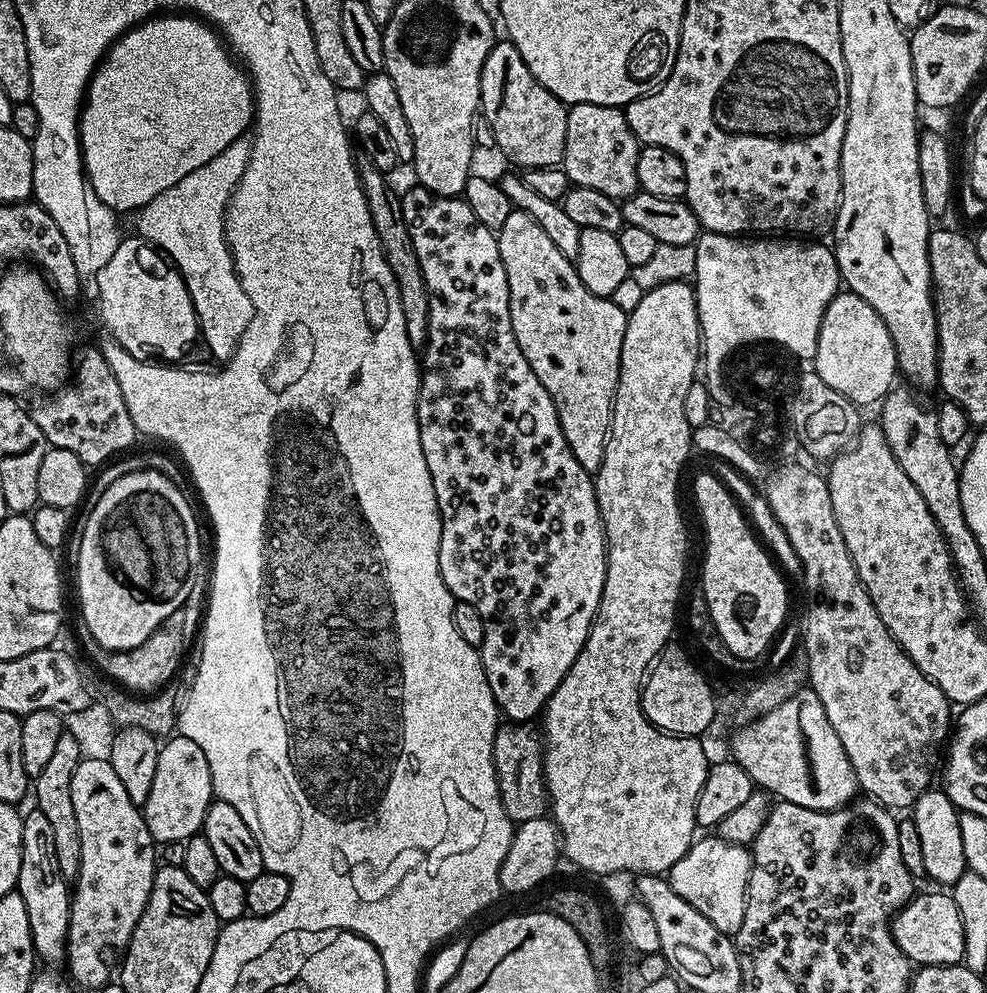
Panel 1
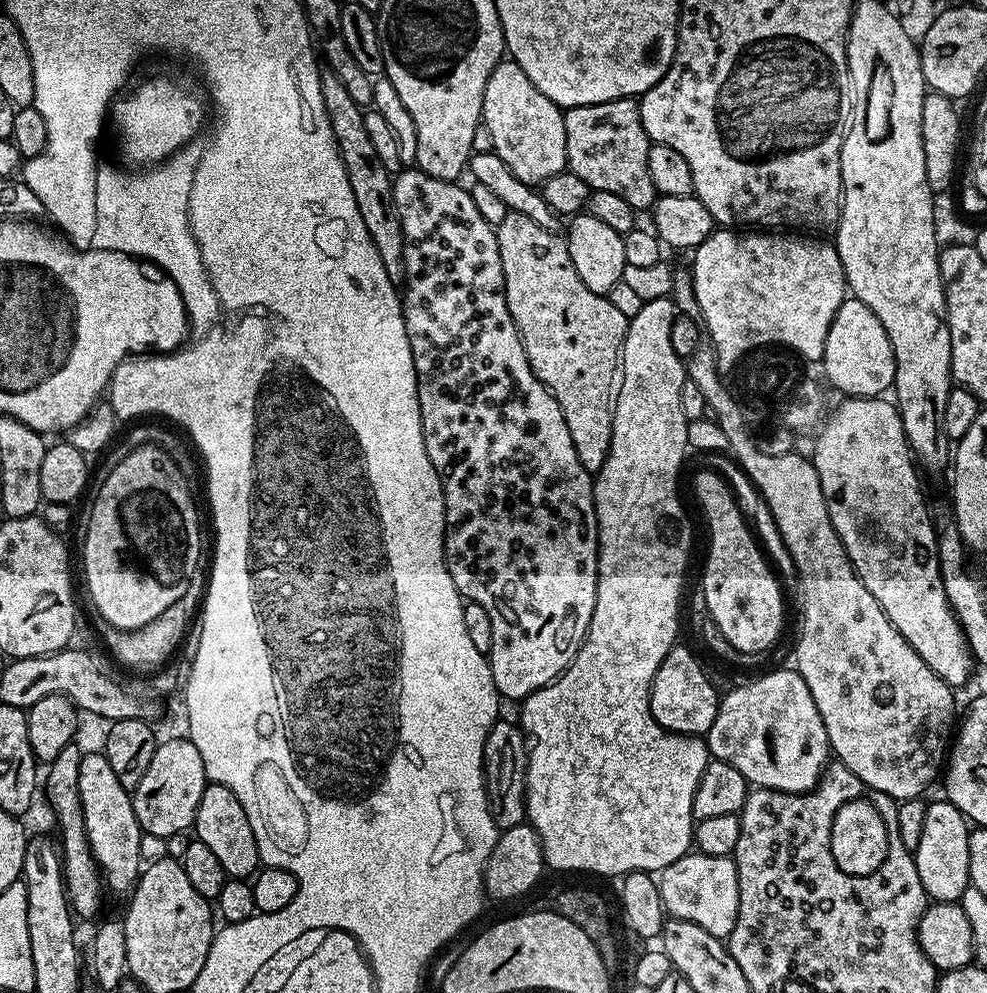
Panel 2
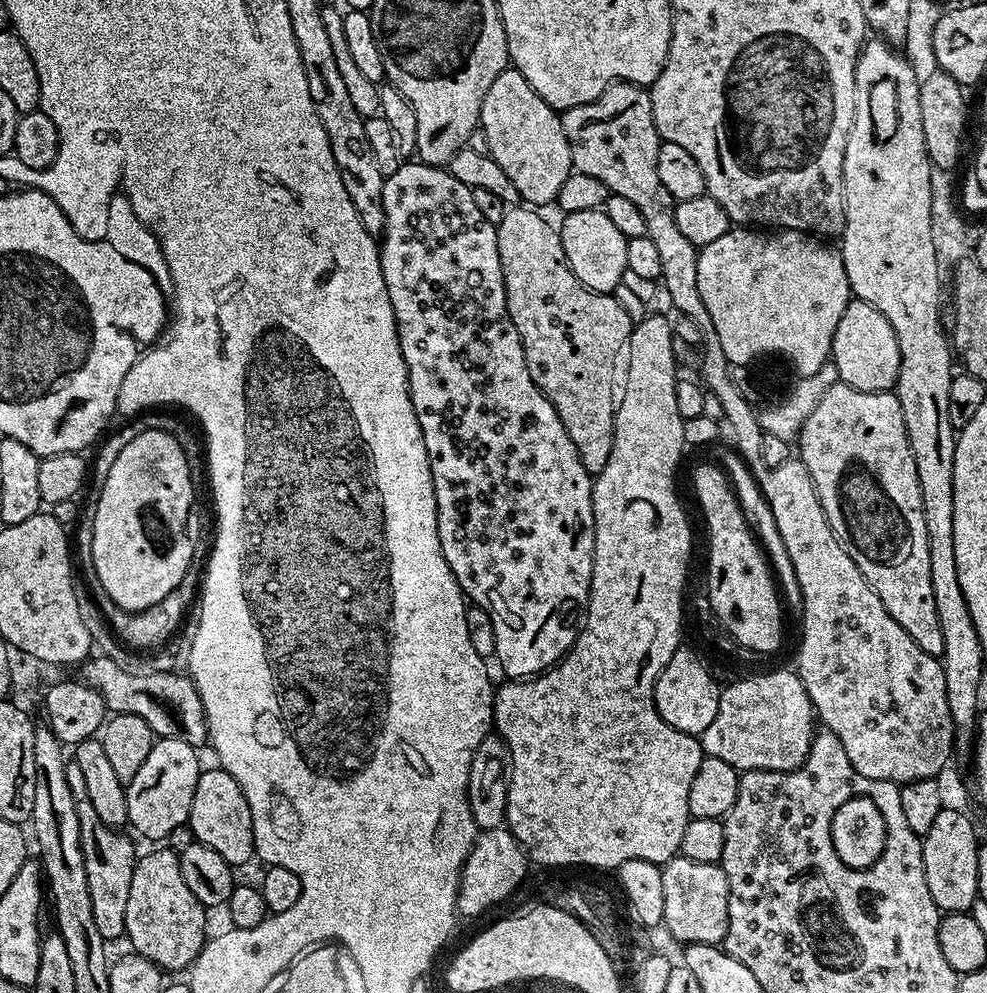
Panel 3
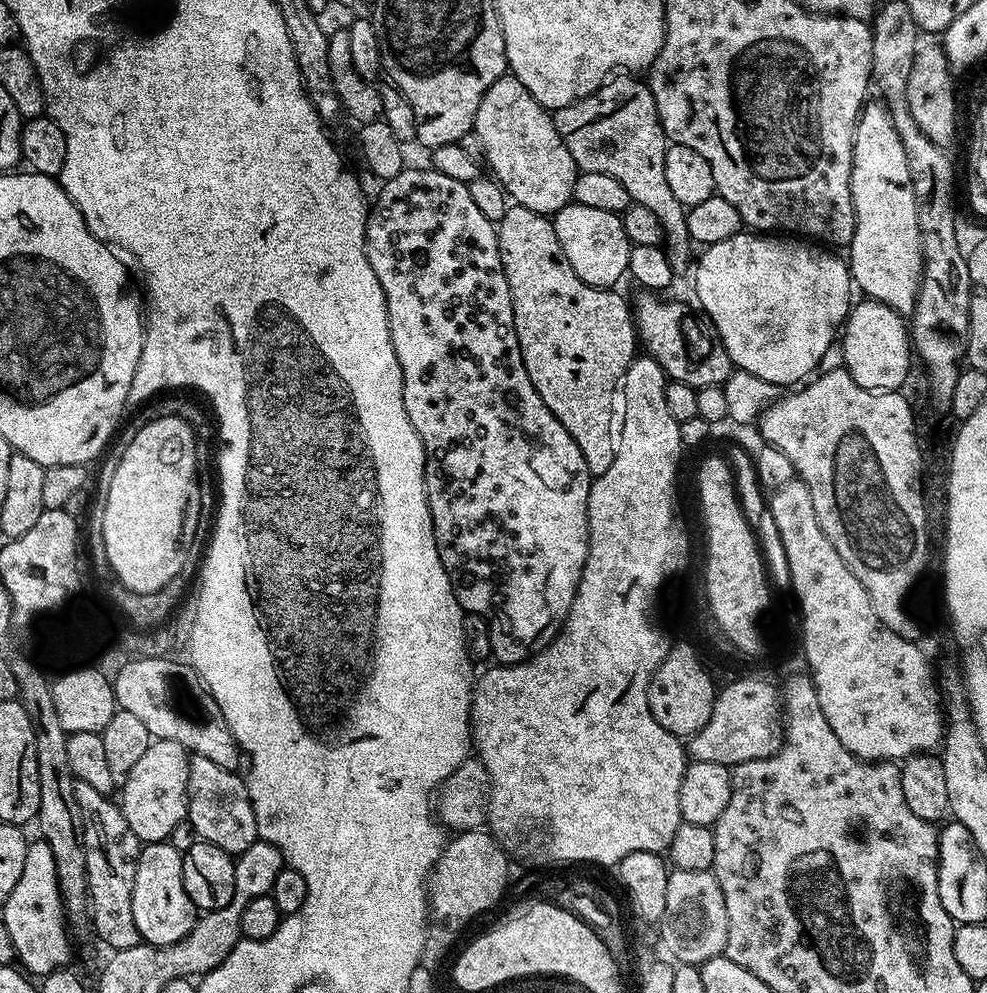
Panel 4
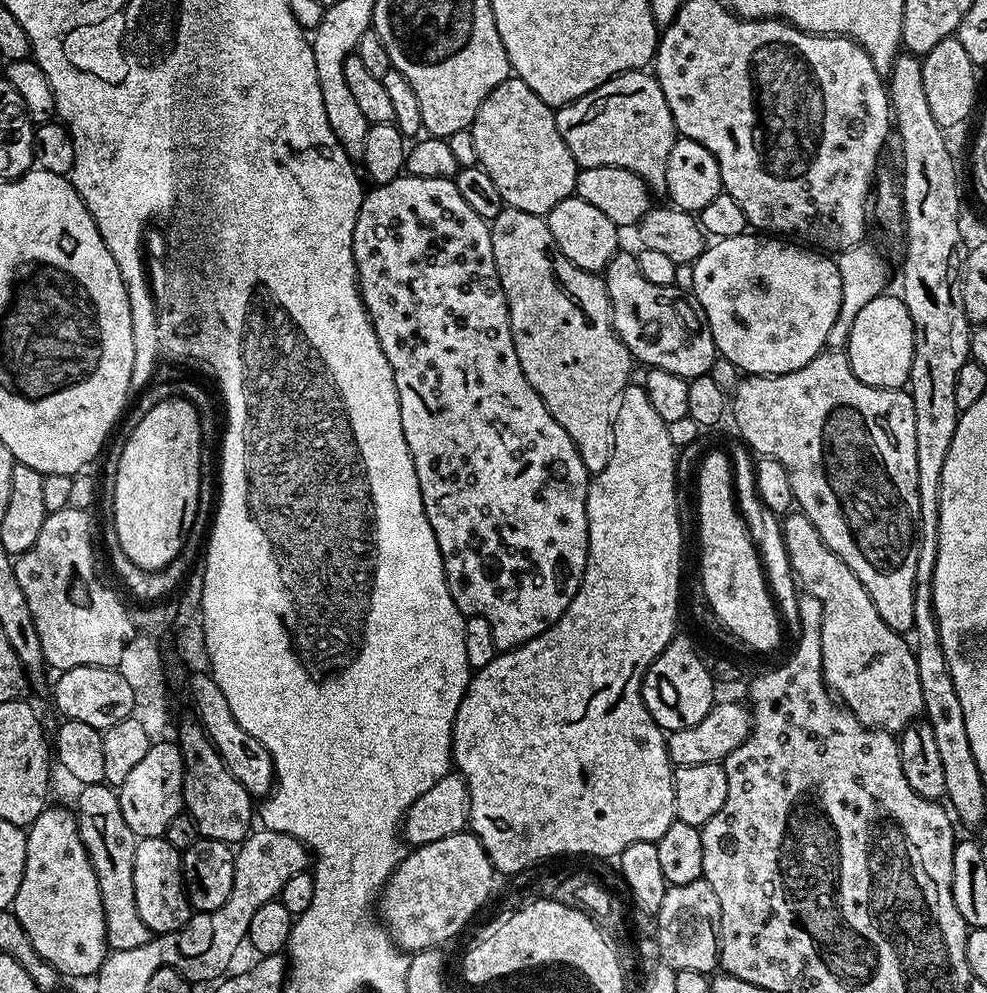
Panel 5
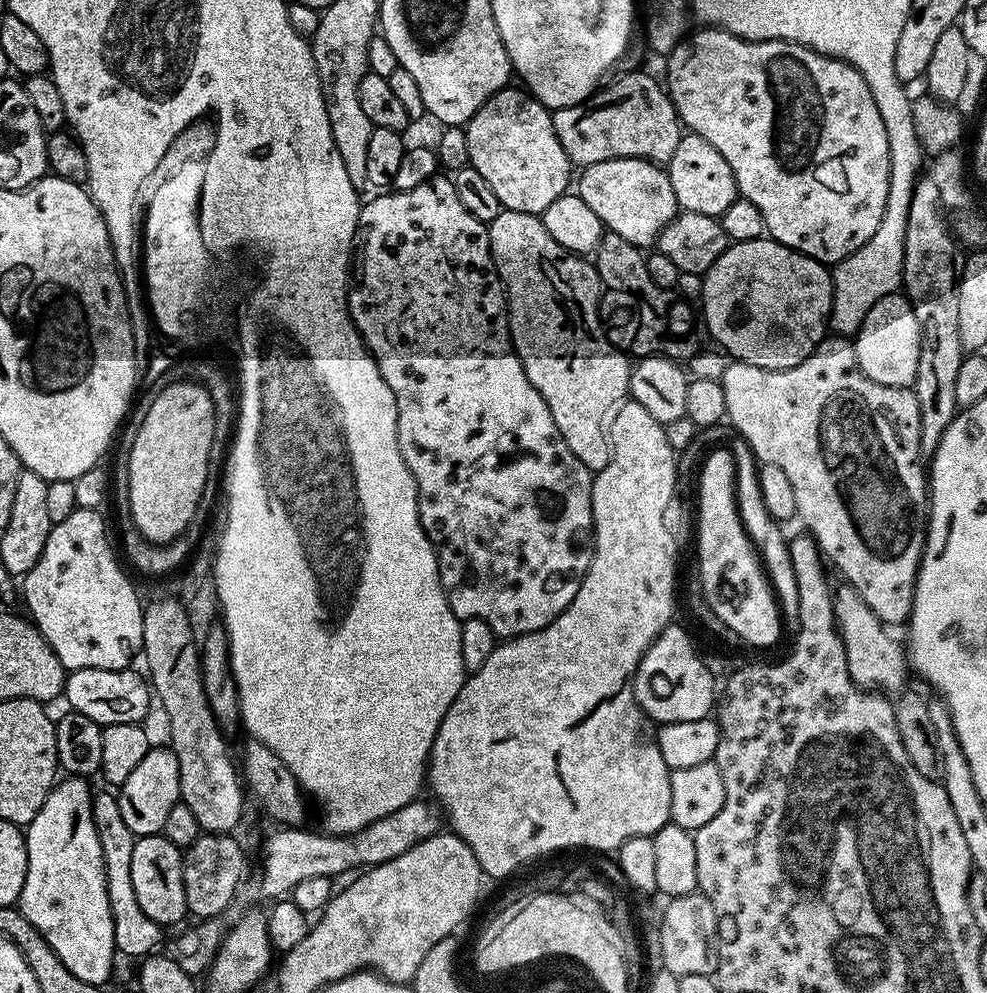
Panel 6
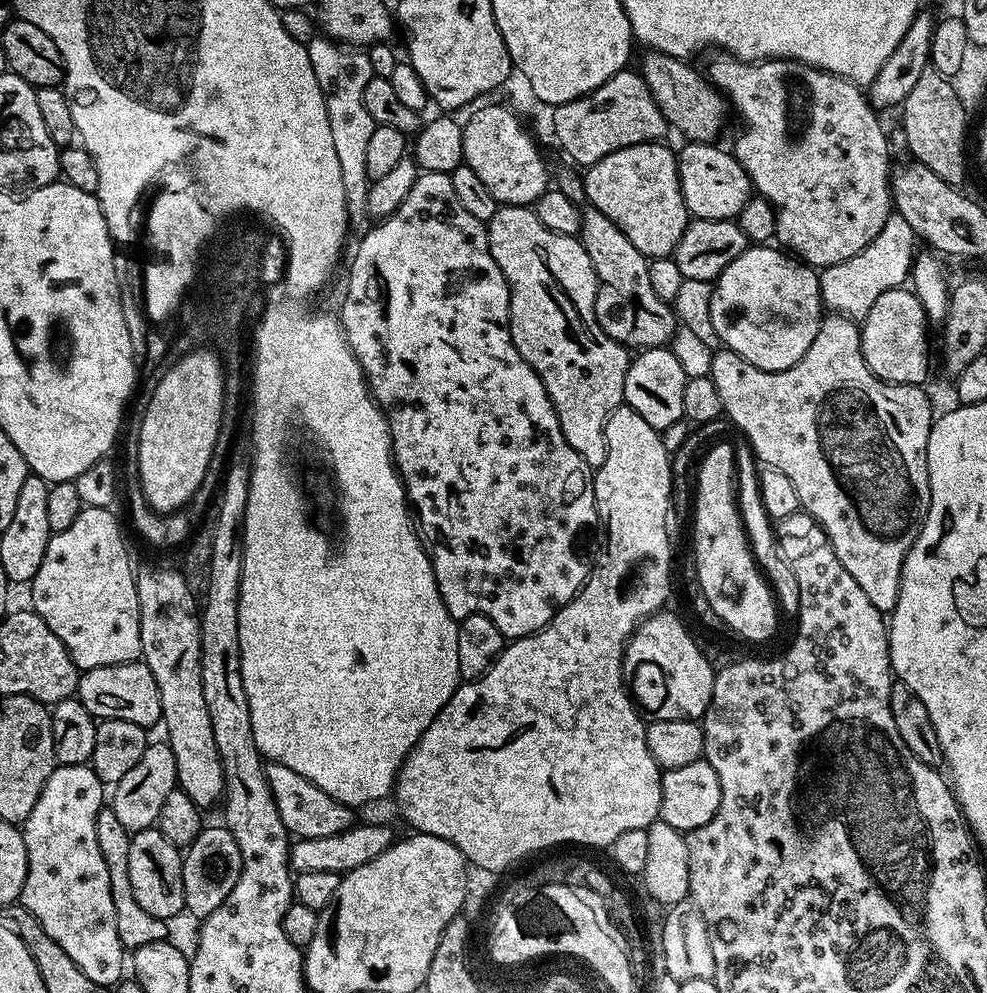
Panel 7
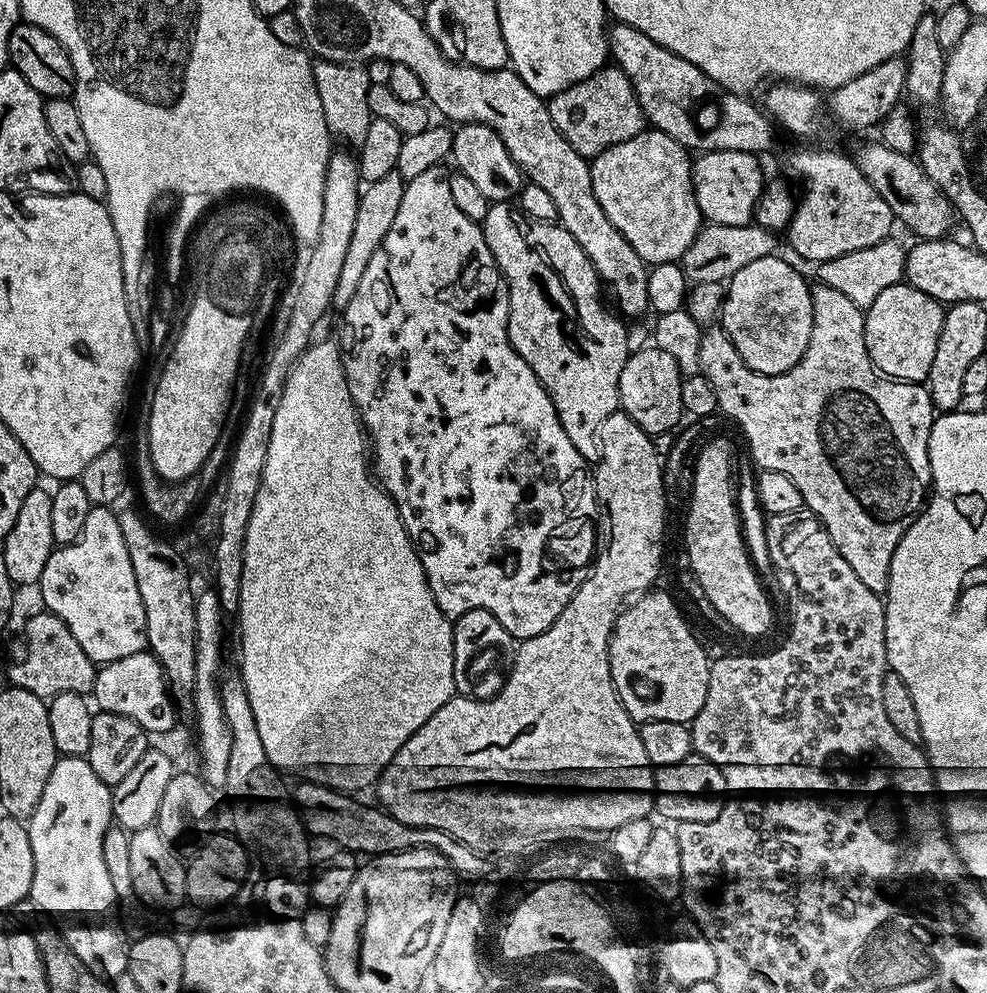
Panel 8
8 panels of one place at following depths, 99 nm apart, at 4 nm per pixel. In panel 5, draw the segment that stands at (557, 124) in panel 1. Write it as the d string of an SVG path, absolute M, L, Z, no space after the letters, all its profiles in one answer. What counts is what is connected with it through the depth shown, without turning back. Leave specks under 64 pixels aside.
M509 75L508 79L490 90L482 106L478 106L478 114L472 120L470 131L474 138L477 165L484 168L486 174L490 174L507 207L547 217L551 208L575 193L578 165L558 130L556 112L546 102L542 102L542 98L538 98L519 76Z

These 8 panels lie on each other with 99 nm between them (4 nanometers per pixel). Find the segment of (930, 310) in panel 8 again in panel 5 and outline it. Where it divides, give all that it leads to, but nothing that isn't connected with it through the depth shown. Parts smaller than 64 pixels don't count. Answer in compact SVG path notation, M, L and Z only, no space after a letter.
M885 294L866 302L854 318L854 326L848 335L846 355L852 373L866 386L903 389L912 375L912 355L916 345L916 330L899 295Z

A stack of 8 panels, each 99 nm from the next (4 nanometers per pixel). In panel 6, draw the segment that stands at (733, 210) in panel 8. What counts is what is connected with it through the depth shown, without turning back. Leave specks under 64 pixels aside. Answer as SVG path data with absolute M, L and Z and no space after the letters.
M681 135L678 150L674 150L668 159L666 171L670 186L674 186L676 203L683 211L719 218L738 199L736 179L730 170L730 162L726 162L726 158L722 158L722 154L718 154L718 150L701 136Z

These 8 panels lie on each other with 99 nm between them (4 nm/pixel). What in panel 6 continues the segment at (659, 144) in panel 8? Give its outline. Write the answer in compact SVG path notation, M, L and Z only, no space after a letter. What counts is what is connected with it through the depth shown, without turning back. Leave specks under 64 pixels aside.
M616 156L613 160L587 165L581 172L584 173L581 176L579 173L578 176L578 194L582 202L586 202L586 206L590 206L594 214L598 214L598 218L611 235L626 238L626 242L635 244L641 250L647 249L647 244L655 245L660 231L678 214L674 186L670 186L668 173L661 165L653 164L651 160L638 156Z

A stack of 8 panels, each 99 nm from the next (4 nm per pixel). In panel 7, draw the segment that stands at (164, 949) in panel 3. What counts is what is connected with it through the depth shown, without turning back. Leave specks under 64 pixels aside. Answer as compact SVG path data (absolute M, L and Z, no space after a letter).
M156 826L141 832L133 832L131 837L128 861L130 862L130 886L134 886L134 898L138 898L138 906L142 906L146 914L154 914L154 918L172 922L179 912L185 911L182 886L184 861L181 849L173 846Z

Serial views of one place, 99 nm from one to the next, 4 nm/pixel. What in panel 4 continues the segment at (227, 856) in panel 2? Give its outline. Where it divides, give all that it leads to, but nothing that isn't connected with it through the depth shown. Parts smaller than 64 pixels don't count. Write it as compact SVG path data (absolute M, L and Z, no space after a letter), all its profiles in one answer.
M192 756L188 761L188 815L186 817L194 826L197 837L222 850L232 857L253 844L256 835L254 806L248 797L248 786L243 775L225 770L210 762L210 758Z

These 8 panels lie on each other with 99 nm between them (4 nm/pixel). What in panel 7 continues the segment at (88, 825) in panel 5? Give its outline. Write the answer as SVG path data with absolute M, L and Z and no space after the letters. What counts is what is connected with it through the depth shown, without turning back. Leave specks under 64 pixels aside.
M111 806L101 808L96 823L98 830L98 848L102 850L102 858L106 862L106 870L110 874L110 894L114 898L114 914L118 922L118 938L125 950L135 950L142 946L150 946L150 942L168 940L169 925L163 920L154 918L154 914L146 914L142 906L138 906L138 898L134 898L134 886L130 886L130 842L132 837L126 826L118 822L118 814L114 814Z

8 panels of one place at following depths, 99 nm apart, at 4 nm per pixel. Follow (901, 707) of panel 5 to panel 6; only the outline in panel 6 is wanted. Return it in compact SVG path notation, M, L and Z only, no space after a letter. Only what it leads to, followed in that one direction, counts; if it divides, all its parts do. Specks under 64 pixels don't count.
M851 586L837 587L832 601L836 615L836 627L840 629L840 637L846 650L846 666L850 678L860 688L875 690L881 694L896 694L905 687L910 677L910 664L906 652L887 636L885 625L862 602L859 594Z

